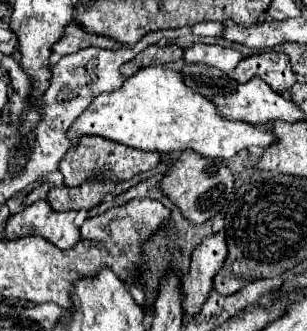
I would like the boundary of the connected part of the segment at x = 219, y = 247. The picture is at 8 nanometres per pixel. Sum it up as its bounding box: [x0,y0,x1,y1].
[182,231,228,315]

